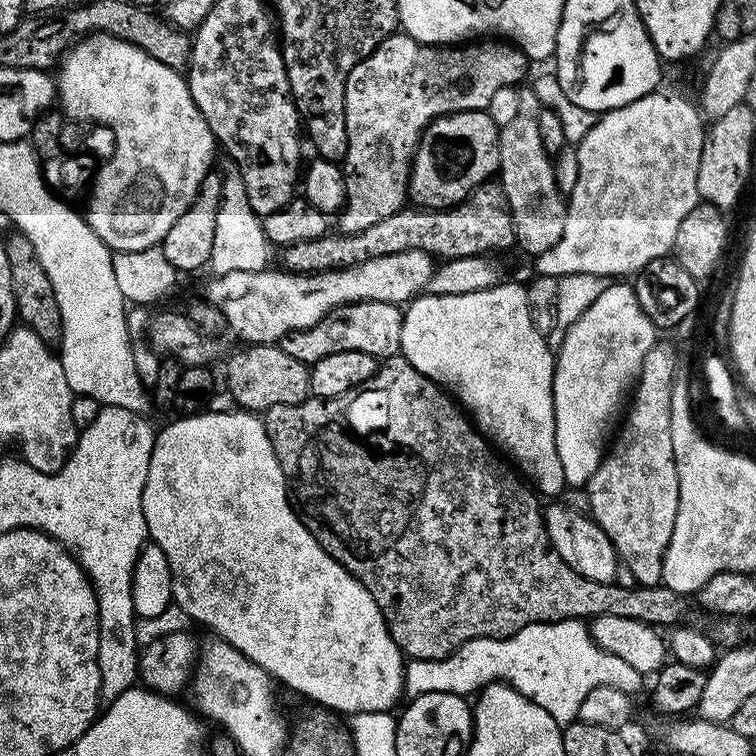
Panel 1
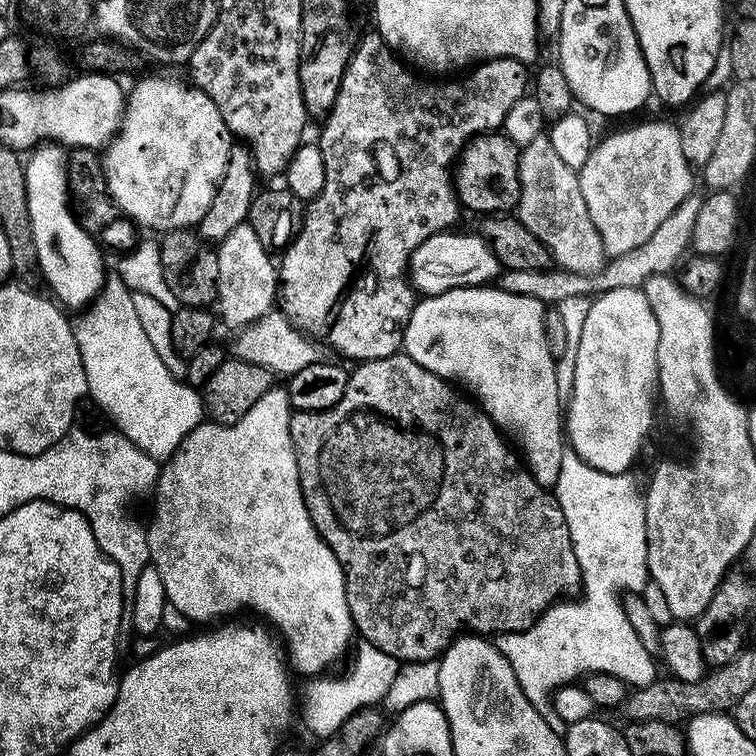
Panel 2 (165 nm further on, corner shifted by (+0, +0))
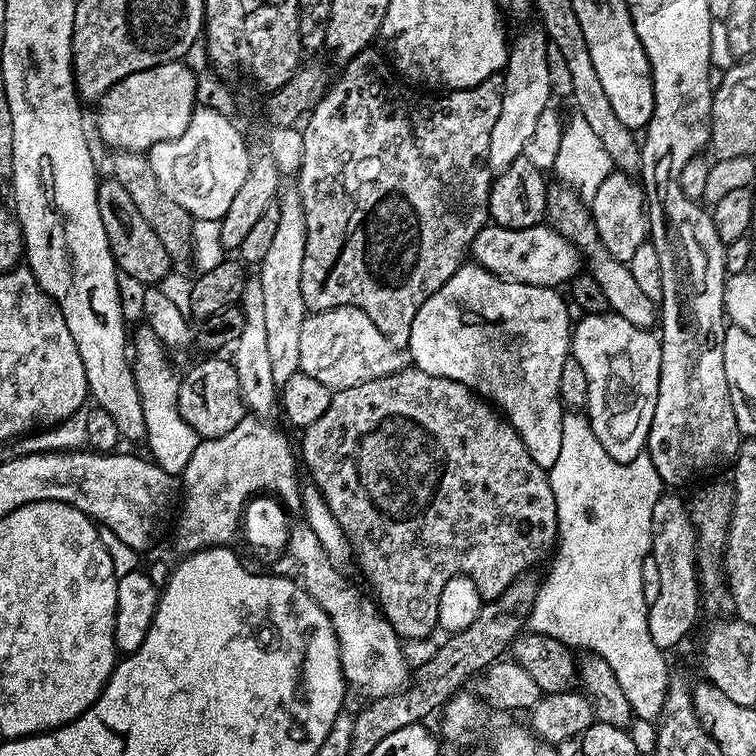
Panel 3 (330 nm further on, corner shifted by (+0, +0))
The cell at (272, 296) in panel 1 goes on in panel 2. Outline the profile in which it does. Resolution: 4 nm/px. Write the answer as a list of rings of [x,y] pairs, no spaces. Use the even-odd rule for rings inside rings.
[[[445,230],[426,238],[418,246],[418,250],[412,252],[412,261],[406,269],[410,277],[412,287],[421,297],[437,296],[443,292],[449,292],[455,288],[475,288],[487,285],[499,277],[502,269],[498,258],[490,250],[490,246],[483,236],[468,232],[456,232],[457,230]]]

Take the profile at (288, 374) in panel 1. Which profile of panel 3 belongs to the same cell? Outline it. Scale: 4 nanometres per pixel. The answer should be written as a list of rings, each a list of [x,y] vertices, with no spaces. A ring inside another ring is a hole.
[[[204,358],[201,364],[183,373],[178,406],[182,418],[186,418],[186,422],[201,438],[217,440],[222,438],[222,434],[230,434],[230,430],[234,430],[234,426],[246,418],[242,390],[238,384],[238,370],[234,370],[231,359]]]

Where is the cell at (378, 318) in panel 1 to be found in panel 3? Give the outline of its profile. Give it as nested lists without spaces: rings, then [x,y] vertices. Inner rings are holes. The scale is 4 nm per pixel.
[[[372,46],[367,47],[343,65],[344,73],[336,85],[333,88],[331,85],[317,100],[315,107],[307,113],[308,125],[303,125],[302,128],[304,141],[298,173],[298,191],[308,231],[302,258],[302,298],[305,309],[312,312],[325,312],[338,306],[354,306],[362,310],[366,318],[370,318],[370,322],[374,322],[374,326],[378,326],[378,330],[382,330],[382,334],[386,334],[386,338],[394,342],[396,348],[404,350],[410,342],[414,314],[422,310],[422,302],[426,302],[426,298],[430,298],[460,269],[469,255],[474,238],[489,223],[488,199],[494,176],[486,161],[490,150],[490,130],[494,130],[494,122],[498,122],[498,113],[502,111],[504,77],[493,74],[490,78],[478,82],[478,86],[448,90],[440,94],[444,96],[423,96],[420,92],[411,92],[410,89],[403,88],[408,86],[402,83],[393,65],[383,55],[380,57],[374,49]]]

